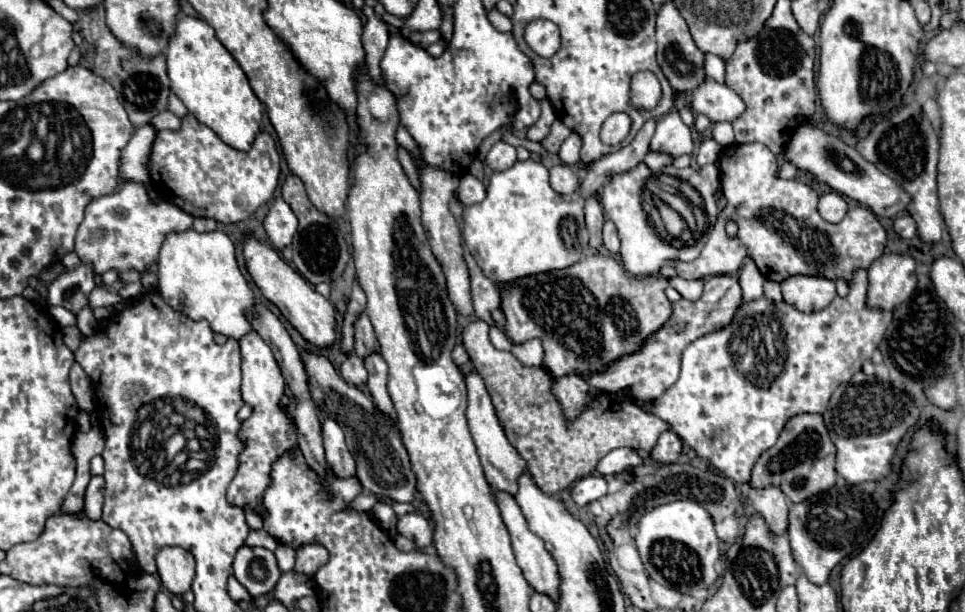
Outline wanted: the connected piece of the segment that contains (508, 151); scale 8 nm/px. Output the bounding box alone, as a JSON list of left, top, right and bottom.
[485,142,517,170]

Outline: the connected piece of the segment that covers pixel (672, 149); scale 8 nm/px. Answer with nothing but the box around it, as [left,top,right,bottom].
[651,110,693,156]

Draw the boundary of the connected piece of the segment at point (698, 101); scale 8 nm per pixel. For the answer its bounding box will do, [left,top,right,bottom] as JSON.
[691,78,745,122]

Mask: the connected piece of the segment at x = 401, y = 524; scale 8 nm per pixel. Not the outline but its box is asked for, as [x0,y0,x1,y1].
[397,514,433,550]

